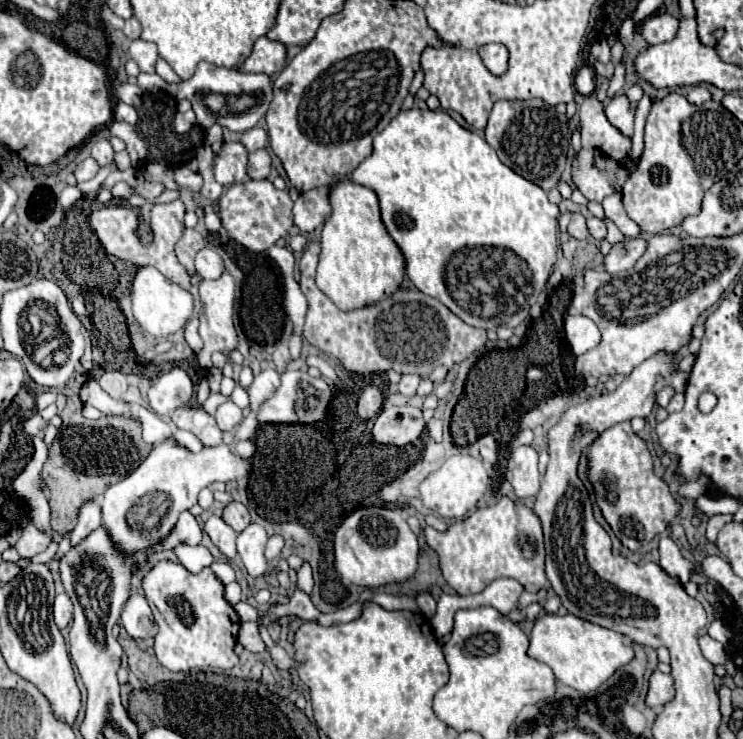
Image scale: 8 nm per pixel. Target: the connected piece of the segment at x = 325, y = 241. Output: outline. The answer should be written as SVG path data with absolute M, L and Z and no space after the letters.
M335 179L329 189L329 203L331 215L323 225L317 287L343 311L387 299L403 281L405 261L381 221L375 191L349 179Z

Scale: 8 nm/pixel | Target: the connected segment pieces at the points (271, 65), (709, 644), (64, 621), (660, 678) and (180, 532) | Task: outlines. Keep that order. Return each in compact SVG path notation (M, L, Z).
M259 37L255 41L251 57L247 57L241 71L245 73L279 73L285 67L287 59L287 47L279 41L269 41L267 37Z
M701 635L701 637L699 637L699 645L701 645L703 655L705 655L713 665L723 665L723 663L725 663L727 655L725 655L725 649L723 649L723 645L721 645L719 641L711 639L709 635Z
M65 593L55 597L53 615L55 615L55 623L57 623L59 629L65 629L71 623L71 619L73 619L73 603L69 601L69 597Z
M655 671L649 679L649 693L645 703L653 709L661 709L665 703L669 703L673 699L675 693L675 685L673 685L673 677L665 675L661 671Z
M183 511L179 515L179 521L175 525L175 529L169 533L169 537L159 543L157 547L153 547L153 551L169 551L173 549L177 543L187 543L187 545L199 545L201 543L201 537L203 537L203 531L197 523L197 519L189 513L189 511Z

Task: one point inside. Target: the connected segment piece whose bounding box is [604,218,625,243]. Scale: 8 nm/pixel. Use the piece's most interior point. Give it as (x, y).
(613, 235)

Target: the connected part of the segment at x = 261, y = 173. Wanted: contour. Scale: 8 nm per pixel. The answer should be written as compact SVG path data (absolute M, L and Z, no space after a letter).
M257 149L249 155L249 165L247 165L247 175L251 179L267 179L271 173L271 157L265 149Z

